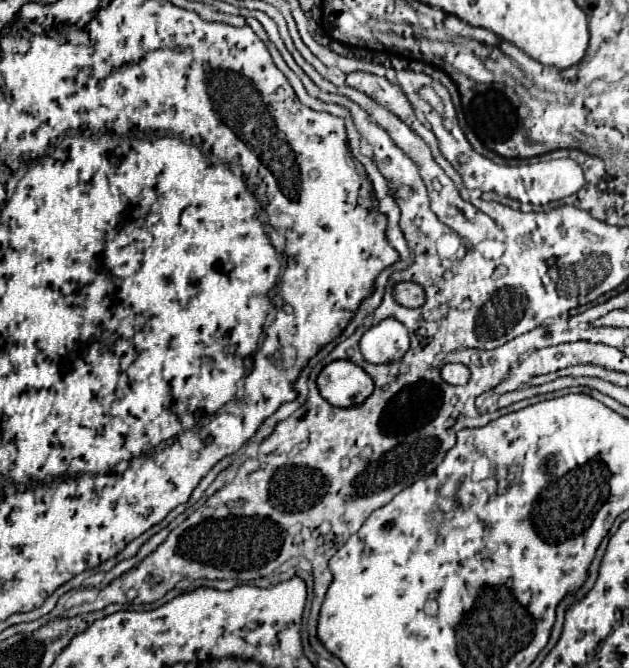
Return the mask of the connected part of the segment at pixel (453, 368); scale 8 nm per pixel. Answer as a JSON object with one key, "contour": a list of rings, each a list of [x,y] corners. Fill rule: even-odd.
{"contour":[[[445,364],[441,368],[441,378],[449,384],[455,384],[455,386],[461,386],[461,384],[467,384],[469,382],[469,368],[465,364]]]}

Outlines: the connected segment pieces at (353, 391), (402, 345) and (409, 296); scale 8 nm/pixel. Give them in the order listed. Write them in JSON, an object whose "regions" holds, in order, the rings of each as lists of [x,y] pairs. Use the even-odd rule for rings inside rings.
{"regions":[[[[335,360],[327,364],[317,378],[317,386],[321,396],[337,408],[353,408],[363,404],[375,388],[371,376],[349,360]]],[[[393,318],[371,326],[361,338],[361,354],[371,364],[399,362],[409,350],[409,332]]],[[[399,282],[393,292],[395,292],[397,302],[405,308],[419,308],[419,306],[425,304],[423,288],[415,282]]]]}

